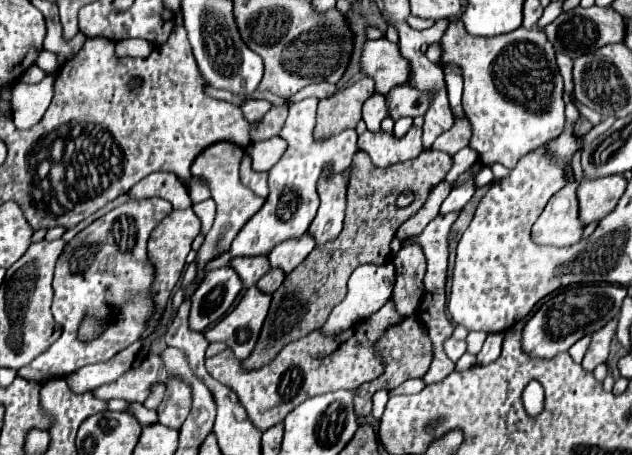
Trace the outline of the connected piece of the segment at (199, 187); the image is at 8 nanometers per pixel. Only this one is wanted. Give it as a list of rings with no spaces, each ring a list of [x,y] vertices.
[[[192,176],[192,180],[190,180],[189,194],[193,205],[211,196],[206,183],[196,176]]]

